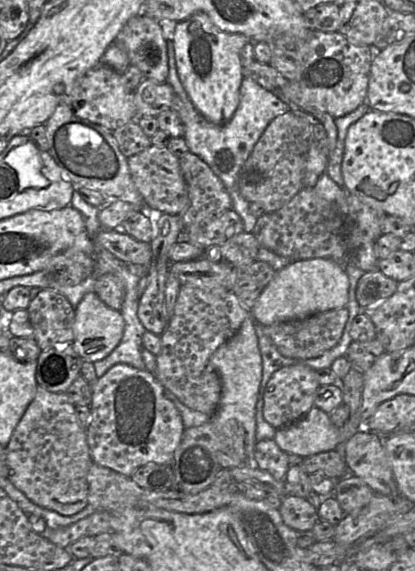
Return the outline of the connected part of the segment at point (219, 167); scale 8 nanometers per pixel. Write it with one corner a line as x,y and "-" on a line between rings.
162,20
159,23
167,43
167,83
173,88
175,94
181,99
189,113
189,122
184,126
184,139
188,146
188,151
200,157
221,180
231,198
232,210
242,219
244,232
252,232
257,217
250,212
250,203
240,193
238,181
239,172
268,124
275,117
288,112
289,105
245,74
239,90
239,104
232,118
222,125
210,123
196,110
177,74
174,45
172,41
177,22
173,20

